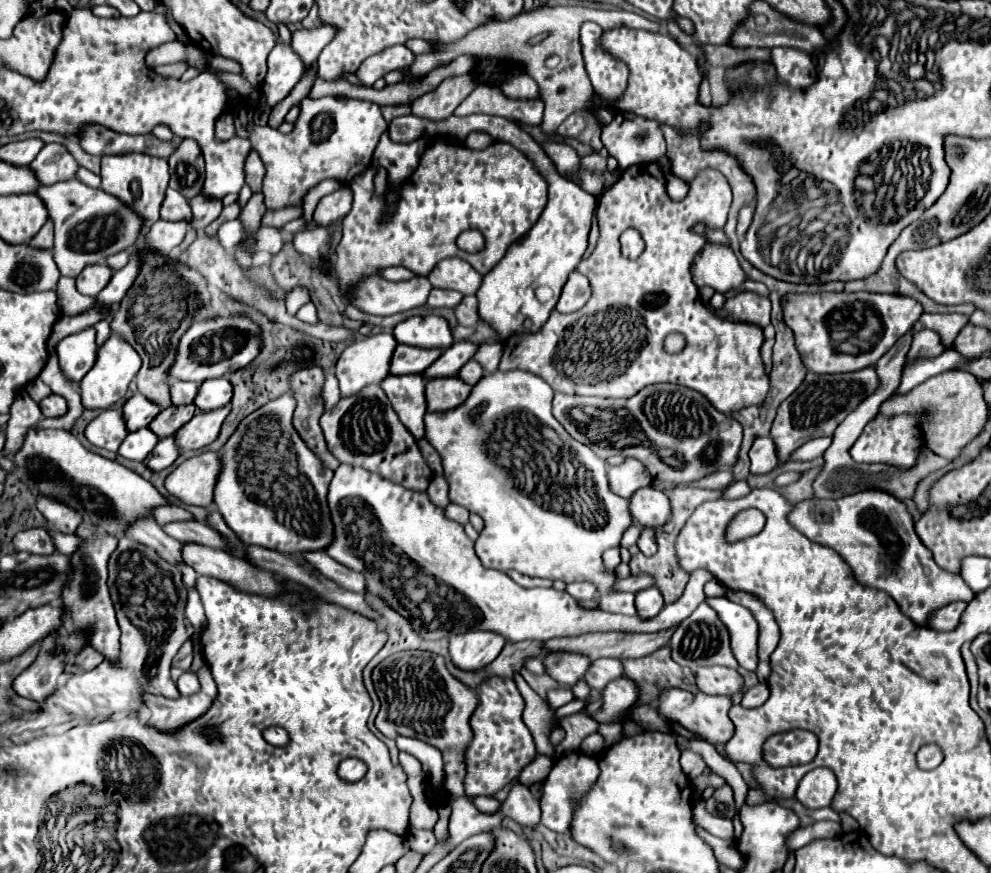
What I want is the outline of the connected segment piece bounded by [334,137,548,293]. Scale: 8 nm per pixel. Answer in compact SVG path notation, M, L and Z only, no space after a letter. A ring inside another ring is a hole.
M438 137L432 141L432 145L424 151L418 169L402 185L400 201L396 205L392 219L388 219L386 225L378 225L380 209L382 209L382 197L374 197L374 169L368 167L364 173L356 175L350 181L350 189L354 191L354 205L348 217L342 221L342 239L338 243L336 253L336 275L346 293L352 291L352 281L360 283L360 279L366 279L368 275L378 275L386 267L402 265L414 271L416 275L426 277L434 265L446 257L460 257L468 261L480 275L486 275L506 253L506 249L520 239L530 227L538 221L540 213L546 207L548 199L548 181L540 171L536 171L536 165L516 147L504 141L494 141L490 147L482 151L468 149L464 145L452 145L450 139ZM478 229L486 239L486 249L480 253L466 253L456 245L456 239L462 231Z

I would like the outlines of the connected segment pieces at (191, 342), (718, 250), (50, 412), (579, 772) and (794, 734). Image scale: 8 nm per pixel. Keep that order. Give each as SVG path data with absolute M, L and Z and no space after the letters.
M232 315L232 317L216 317L208 323L194 323L180 341L178 355L174 365L170 367L172 379L204 383L208 379L224 377L232 371L238 371L250 365L258 353L262 351L260 327L246 315Z
M706 245L694 259L692 275L698 287L708 285L720 293L738 287L746 279L736 255L724 245Z
M54 393L48 395L46 399L42 399L40 409L42 409L44 417L62 417L62 415L68 411L66 399L60 397L60 395L54 395Z
M581 750L576 752L554 761L554 767L544 781L544 789L542 789L542 797L540 797L542 825L546 825L548 829L552 829L556 833L568 833L570 831L572 815L576 813L576 799L580 799L580 795L588 793L588 787L592 787L592 783L596 783L598 773L600 773L595 757L586 755Z
M802 729L770 735L762 747L764 761L770 767L810 763L816 757L816 751L818 751L818 737Z

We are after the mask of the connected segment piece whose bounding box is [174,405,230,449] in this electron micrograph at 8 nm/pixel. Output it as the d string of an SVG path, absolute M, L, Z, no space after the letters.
M224 405L224 407L214 409L214 411L196 413L174 435L178 447L180 449L202 449L202 447L210 445L218 437L220 425L228 413L230 413L230 405Z

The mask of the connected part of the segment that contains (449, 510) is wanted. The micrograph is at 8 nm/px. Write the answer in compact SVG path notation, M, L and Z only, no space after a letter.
M450 503L446 507L446 517L452 519L452 521L456 521L456 523L460 523L460 525L466 525L468 523L468 509L460 507L456 503Z

